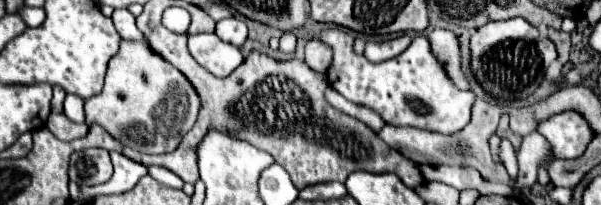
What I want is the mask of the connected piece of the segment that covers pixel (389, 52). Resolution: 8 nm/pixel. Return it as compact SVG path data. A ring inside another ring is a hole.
M408 34L398 36L394 40L386 40L386 42L366 42L364 56L370 62L384 62L388 58L394 58L394 56L402 54L410 46L410 42L412 42L412 38Z

